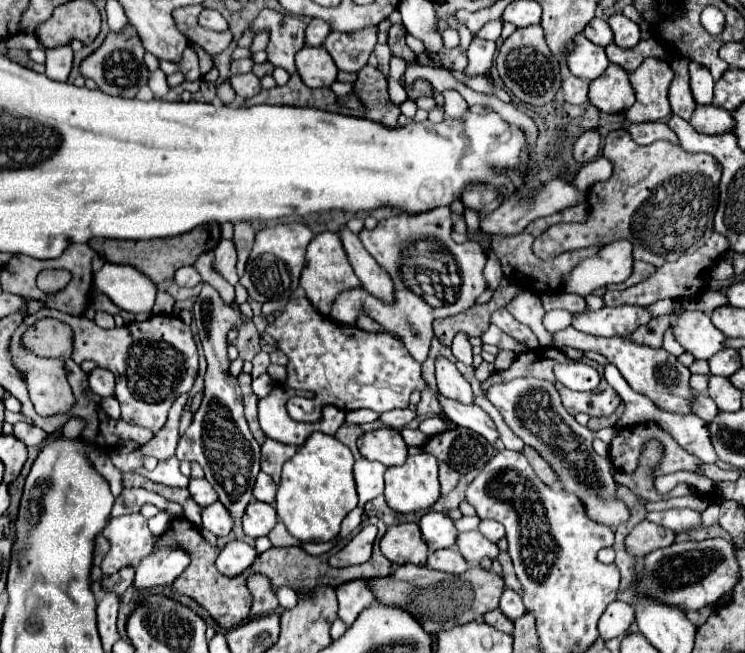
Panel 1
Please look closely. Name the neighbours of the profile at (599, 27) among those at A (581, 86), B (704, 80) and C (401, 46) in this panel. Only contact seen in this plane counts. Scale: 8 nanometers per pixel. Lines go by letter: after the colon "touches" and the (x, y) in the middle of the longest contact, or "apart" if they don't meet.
A: apart
B: apart
C: apart

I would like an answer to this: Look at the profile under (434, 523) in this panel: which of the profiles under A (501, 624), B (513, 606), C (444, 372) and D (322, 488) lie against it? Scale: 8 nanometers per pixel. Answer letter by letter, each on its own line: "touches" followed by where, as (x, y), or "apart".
A: apart
B: apart
C: apart
D: apart

